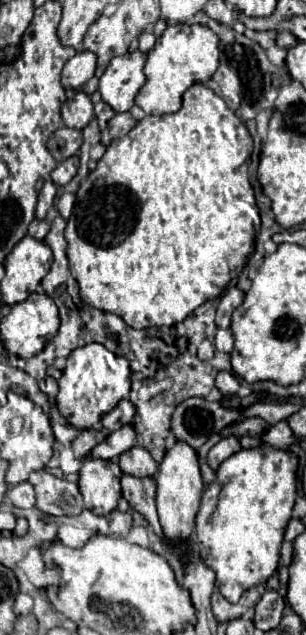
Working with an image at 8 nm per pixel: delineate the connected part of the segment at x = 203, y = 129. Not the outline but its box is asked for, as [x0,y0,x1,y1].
[65,84,261,328]

